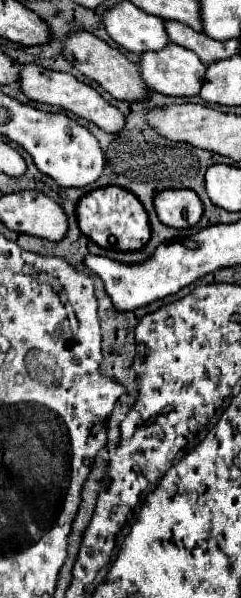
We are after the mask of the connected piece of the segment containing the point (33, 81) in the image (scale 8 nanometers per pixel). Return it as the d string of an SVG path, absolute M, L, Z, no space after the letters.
M27 64L27 66L21 66L19 86L23 88L23 92L25 92L25 96L29 100L69 110L69 112L73 112L73 114L97 124L101 130L105 130L109 134L119 134L125 128L125 114L119 108L111 106L95 88L83 84L73 74L53 72L53 70L47 70L43 66L37 66L37 64Z

